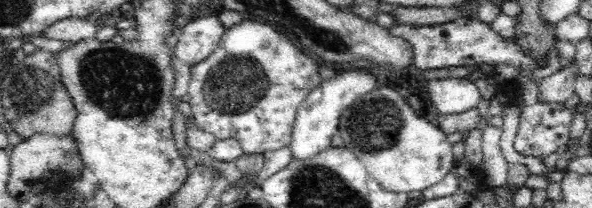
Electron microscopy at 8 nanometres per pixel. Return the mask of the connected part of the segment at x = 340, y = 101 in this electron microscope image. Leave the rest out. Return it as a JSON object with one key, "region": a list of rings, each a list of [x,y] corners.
{"region":[[[347,70],[337,73],[331,80],[323,80],[317,88],[305,98],[297,110],[293,123],[292,139],[288,144],[292,160],[305,160],[317,156],[321,151],[331,147],[331,138],[339,130],[339,120],[343,112],[366,93],[375,90],[375,76],[361,70]]]}

